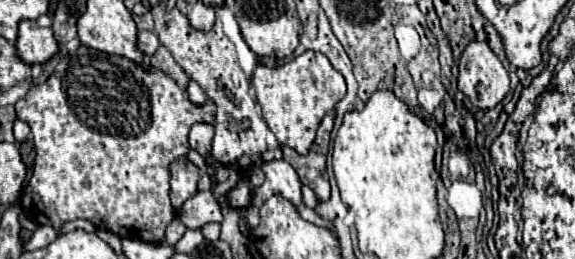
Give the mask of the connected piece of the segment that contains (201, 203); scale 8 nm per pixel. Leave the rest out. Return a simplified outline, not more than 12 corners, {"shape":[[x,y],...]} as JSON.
{"shape":[[198,191],[182,205],[178,217],[187,229],[222,221],[211,191]]}

